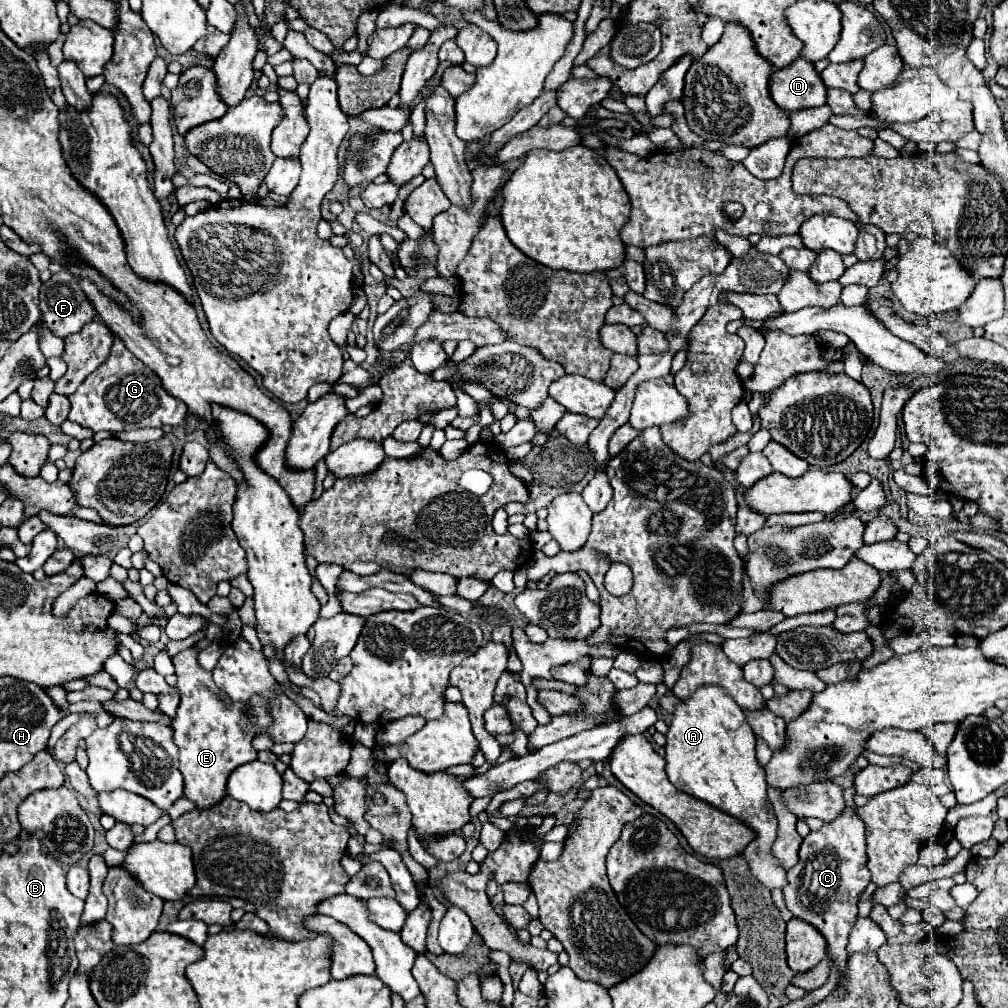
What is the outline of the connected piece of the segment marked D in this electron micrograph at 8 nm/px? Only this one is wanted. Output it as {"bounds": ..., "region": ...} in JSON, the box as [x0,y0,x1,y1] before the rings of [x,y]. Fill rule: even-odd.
{"bounds":[769,57,827,113],"region":[[[801,57],[771,75],[769,93],[785,113],[807,107],[821,107],[827,99],[827,89],[819,73],[809,61]]]}

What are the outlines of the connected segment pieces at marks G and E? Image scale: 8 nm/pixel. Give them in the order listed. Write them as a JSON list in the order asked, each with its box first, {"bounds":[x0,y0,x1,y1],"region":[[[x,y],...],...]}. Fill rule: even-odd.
[{"bounds":[69,337,187,431],"region":[[[113,337],[113,349],[105,363],[89,375],[81,387],[69,395],[71,413],[69,421],[79,423],[91,431],[129,431],[139,427],[181,425],[187,417],[187,405],[169,395],[161,379],[143,365],[119,337]]]},{"bounds":[171,647,273,809],"region":[[[189,647],[171,657],[181,695],[171,729],[173,741],[179,747],[179,771],[185,777],[185,797],[199,809],[207,809],[227,795],[225,787],[231,771],[257,759],[251,741],[271,723],[269,701],[273,701],[273,693],[269,693],[269,697],[253,697],[249,703],[231,701],[213,683],[211,671],[205,671],[197,663],[197,655],[199,649]]]}]

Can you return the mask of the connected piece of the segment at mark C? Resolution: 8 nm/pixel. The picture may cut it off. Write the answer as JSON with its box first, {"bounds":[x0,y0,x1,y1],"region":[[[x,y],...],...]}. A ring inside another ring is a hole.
{"bounds":[783,809,871,985],"region":[[[843,809],[843,813],[833,821],[825,823],[819,831],[809,833],[799,849],[799,863],[787,871],[787,887],[783,889],[785,905],[793,917],[813,925],[823,933],[827,943],[827,955],[833,959],[839,971],[839,985],[843,985],[847,975],[847,937],[857,921],[857,901],[859,895],[871,881],[867,869],[865,851],[865,823],[853,813],[853,809]]]}

